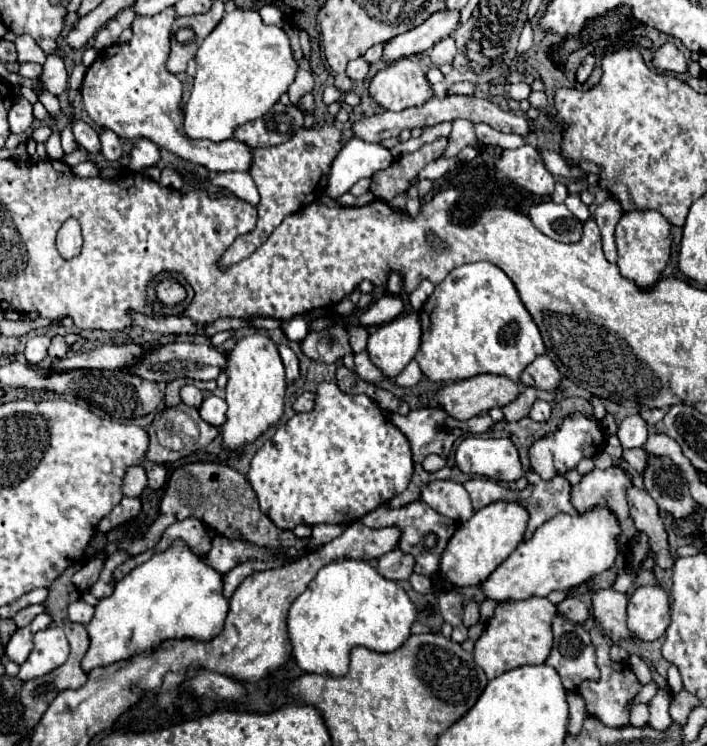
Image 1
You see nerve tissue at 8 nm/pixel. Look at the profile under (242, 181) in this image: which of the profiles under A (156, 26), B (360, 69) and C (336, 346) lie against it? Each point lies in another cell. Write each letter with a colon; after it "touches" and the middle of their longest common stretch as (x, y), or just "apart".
A: touches (233, 170)
B: apart
C: apart

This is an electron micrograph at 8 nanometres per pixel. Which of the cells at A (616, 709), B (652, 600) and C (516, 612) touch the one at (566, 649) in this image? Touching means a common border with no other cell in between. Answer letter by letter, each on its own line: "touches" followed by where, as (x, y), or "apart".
A: touches (597, 667)
B: apart
C: touches (553, 636)

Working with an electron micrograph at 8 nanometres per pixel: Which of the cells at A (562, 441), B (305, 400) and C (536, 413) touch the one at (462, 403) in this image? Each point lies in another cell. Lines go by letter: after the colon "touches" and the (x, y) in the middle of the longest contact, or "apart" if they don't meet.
A: apart
B: apart
C: apart

